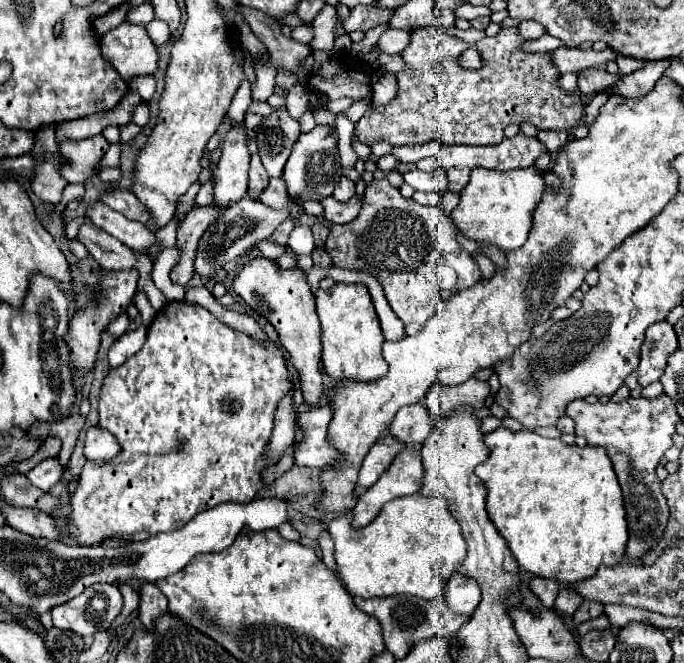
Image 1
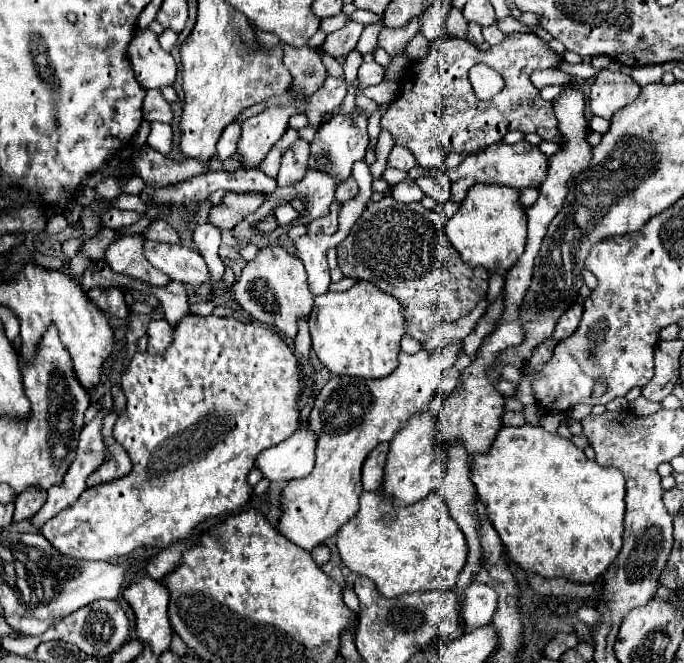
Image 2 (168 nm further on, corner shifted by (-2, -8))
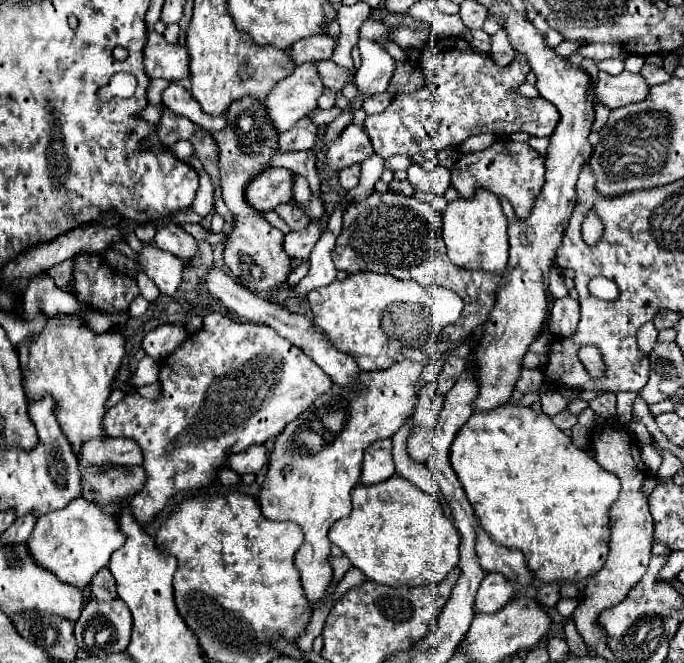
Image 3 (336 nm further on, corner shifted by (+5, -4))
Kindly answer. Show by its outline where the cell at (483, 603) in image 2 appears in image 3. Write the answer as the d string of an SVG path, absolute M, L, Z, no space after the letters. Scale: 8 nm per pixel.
M488 573L476 593L476 611L478 613L496 613L512 597L512 585L500 573Z

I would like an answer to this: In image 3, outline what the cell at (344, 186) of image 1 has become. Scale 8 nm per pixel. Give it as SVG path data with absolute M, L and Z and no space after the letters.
M352 165L346 167L344 171L340 171L340 185L344 191L354 189L358 185L358 177L360 177L360 165Z

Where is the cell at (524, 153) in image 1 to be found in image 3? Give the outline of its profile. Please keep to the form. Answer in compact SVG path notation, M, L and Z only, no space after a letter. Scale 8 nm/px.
M498 139L484 151L462 155L452 167L452 187L460 197L472 197L476 187L488 189L498 197L506 197L516 211L516 217L528 215L532 209L532 199L544 185L544 157L538 155L528 143L516 143L510 139Z

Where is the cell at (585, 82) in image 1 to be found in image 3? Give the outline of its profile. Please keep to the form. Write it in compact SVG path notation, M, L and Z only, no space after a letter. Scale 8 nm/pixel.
M600 71L596 83L596 101L610 109L618 109L630 103L638 103L648 93L648 85L640 75L622 71L620 75L610 75Z

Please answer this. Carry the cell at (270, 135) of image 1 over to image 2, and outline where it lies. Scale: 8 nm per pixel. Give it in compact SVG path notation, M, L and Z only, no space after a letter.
M301 139L283 155L281 169L277 175L279 187L287 187L287 185L293 185L299 179L303 179L303 175L309 169L307 161L309 161L309 143Z

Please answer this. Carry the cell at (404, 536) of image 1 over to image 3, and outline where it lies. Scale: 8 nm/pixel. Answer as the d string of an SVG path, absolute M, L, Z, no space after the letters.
M392 475L390 479L376 485L358 485L352 491L352 513L334 523L334 527L330 527L328 531L328 537L368 579L390 587L436 585L444 581L452 569L458 567L460 535L454 523L444 515L438 499L418 489L400 475Z

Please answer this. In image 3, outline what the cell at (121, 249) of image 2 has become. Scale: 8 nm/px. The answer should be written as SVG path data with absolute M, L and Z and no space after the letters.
M150 223L136 227L136 237L144 243L142 251L138 251L138 265L164 295L174 295L182 281L182 263L172 253L152 245L154 233L156 229Z

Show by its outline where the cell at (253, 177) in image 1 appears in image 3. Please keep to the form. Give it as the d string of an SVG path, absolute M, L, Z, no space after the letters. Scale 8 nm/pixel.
M300 119L292 129L280 135L278 153L304 151L304 149L314 147L316 141L318 141L318 127L312 125L308 119Z

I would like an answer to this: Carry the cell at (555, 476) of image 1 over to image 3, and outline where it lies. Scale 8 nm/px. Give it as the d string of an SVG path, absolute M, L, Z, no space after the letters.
M506 403L492 413L474 413L450 449L452 467L480 519L480 527L502 547L520 549L528 567L546 583L578 583L600 571L610 543L610 507L618 499L620 479L604 471L594 457L578 449L546 413Z

